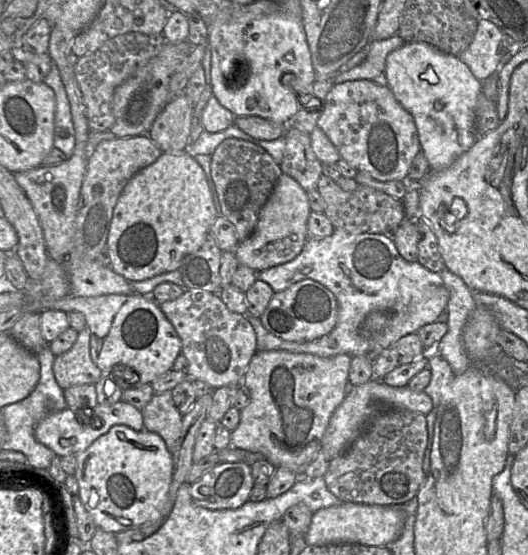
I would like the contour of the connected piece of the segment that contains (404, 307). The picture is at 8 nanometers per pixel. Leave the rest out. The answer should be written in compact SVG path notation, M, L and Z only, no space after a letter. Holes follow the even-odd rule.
M343 229L321 239L307 240L301 253L290 262L259 271L258 280L267 283L275 293L284 291L291 285L304 279L314 280L330 290L338 302L337 322L333 330L315 340L307 342L291 342L278 338L268 332L261 324L260 319L248 313L241 314L252 325L256 334L257 351L284 350L291 353L308 353L328 358L339 354L351 357L363 355L370 360L375 359L392 343L410 333L416 333L422 326L437 321L440 313L447 308L450 292L444 285L439 273L432 272L418 261L406 261L398 252L390 234L350 233ZM376 310L390 310L393 316L388 326L378 334L362 336L360 326L367 314Z

